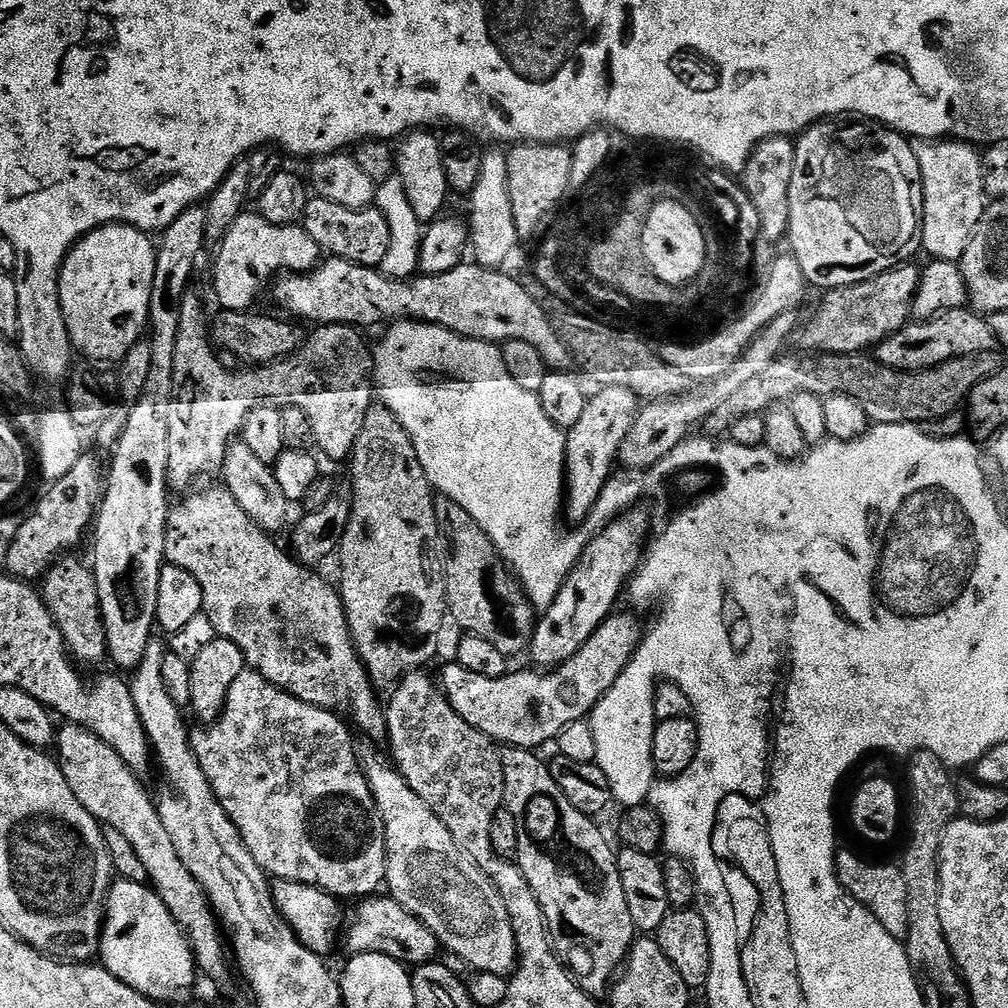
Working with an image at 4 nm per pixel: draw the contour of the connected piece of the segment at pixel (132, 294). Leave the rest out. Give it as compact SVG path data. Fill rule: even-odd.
M105 224L102 228L96 228L94 231L83 236L76 245L70 249L67 256L64 257L64 264L60 267L60 305L66 318L68 327L68 337L72 340L73 349L84 356L89 356L89 361L100 362L96 360L112 360L119 362L125 354L145 335L148 328L148 311L150 310L150 290L154 286L154 266L156 265L156 248L154 240L149 233L141 232L139 228L131 228L128 224Z

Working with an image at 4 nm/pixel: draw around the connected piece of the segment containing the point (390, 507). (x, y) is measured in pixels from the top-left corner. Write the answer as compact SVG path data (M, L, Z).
M373 403L372 409L366 414L366 422L362 422L362 434L358 434L358 442L354 446L350 457L352 473L350 479L353 486L353 508L349 516L348 525L345 526L343 543L352 547L352 552L356 557L348 560L344 564L344 581L338 584L340 601L344 603L344 613L348 629L352 635L352 641L356 647L358 658L363 662L369 679L372 680L373 688L377 690L391 690L408 675L423 669L423 664L428 664L436 656L436 651L440 648L440 631L444 628L444 616L449 615L448 595L446 594L446 578L444 577L444 561L442 559L442 549L440 547L440 527L436 517L436 496L432 484L426 478L426 470L422 470L422 462L418 462L418 454L414 450L414 442L406 434L406 430L398 422L395 414L390 411L385 404Z

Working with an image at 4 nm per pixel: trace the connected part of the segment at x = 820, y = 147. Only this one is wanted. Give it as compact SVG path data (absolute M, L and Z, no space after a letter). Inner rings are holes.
M835 119L822 120L818 124L811 124L806 131L801 132L795 141L796 153L794 166L790 174L790 194L788 195L788 235L786 244L789 244L790 254L798 262L805 281L816 288L835 290L849 288L855 284L866 282L875 276L881 276L913 259L912 255L921 251L920 219L922 218L922 174L918 170L918 158L914 154L912 144L899 132L891 128L877 126L872 122L837 122Z

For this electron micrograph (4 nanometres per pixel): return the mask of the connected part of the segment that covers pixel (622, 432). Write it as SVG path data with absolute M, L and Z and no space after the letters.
M620 386L601 387L600 392L596 392L587 397L587 404L579 419L574 426L566 432L564 441L564 507L563 515L573 520L573 525L580 526L587 521L588 516L594 510L606 482L612 479L614 469L618 464L620 447L630 434L630 426L634 426L634 418L638 411L638 401L630 390L622 390Z

